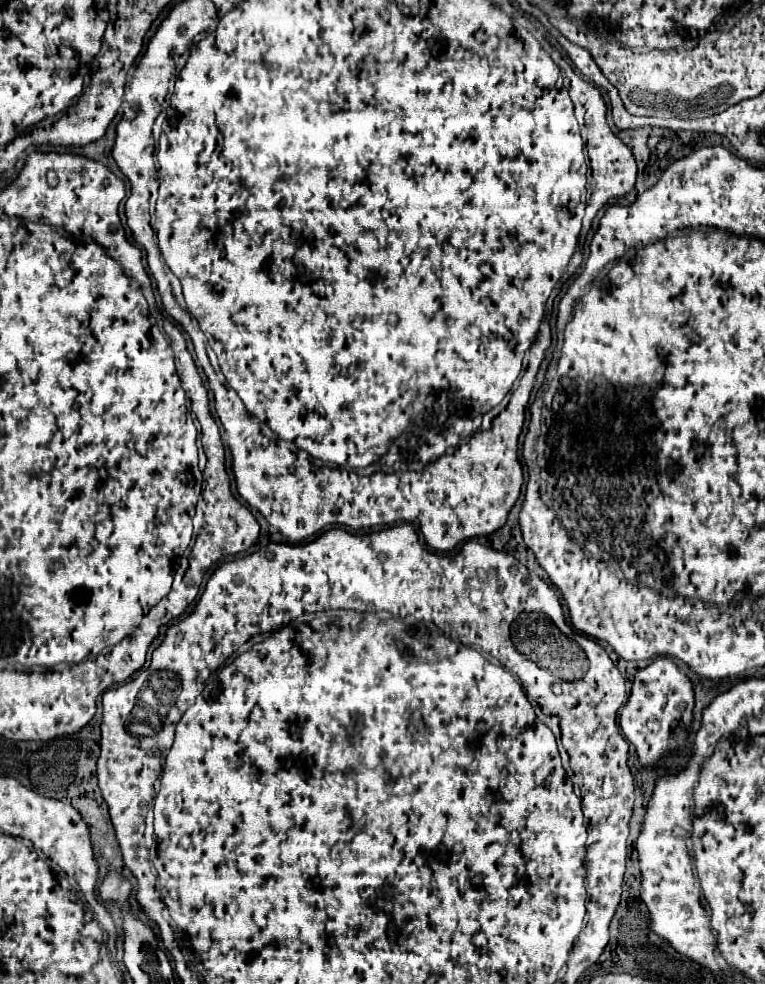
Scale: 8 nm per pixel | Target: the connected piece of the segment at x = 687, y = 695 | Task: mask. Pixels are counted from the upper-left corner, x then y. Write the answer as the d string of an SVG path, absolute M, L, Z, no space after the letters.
M658 657L646 669L636 673L628 703L620 711L620 727L624 737L636 747L638 759L644 767L656 769L672 749L686 749L692 729L692 709L692 683L672 659Z

